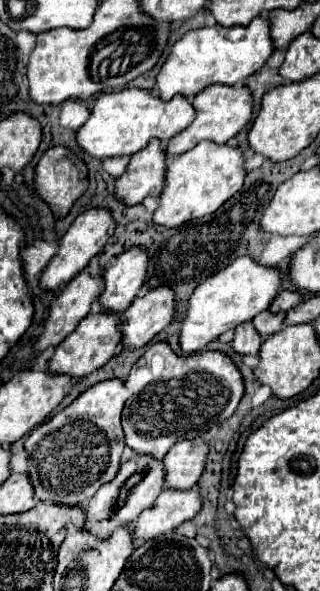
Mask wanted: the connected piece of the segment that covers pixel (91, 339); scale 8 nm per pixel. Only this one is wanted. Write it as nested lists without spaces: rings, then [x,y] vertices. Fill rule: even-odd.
[[[88,313],[86,319],[80,321],[80,325],[56,347],[54,355],[48,361],[48,371],[50,373],[62,373],[70,377],[86,377],[94,369],[106,365],[106,361],[114,355],[116,345],[120,343],[120,329],[118,329],[118,315],[114,313]]]

